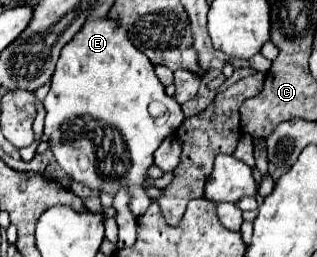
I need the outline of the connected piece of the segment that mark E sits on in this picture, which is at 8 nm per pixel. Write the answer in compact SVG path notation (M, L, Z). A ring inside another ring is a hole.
M107 16L89 18L73 40L65 44L43 106L45 136L67 176L93 190L107 190L109 194L115 194L121 186L127 186L131 192L131 210L135 216L141 216L153 202L143 188L147 168L153 164L153 152L179 128L185 114L181 106L165 94L163 84L153 72L153 64L131 44L127 30L121 28L117 20Z

